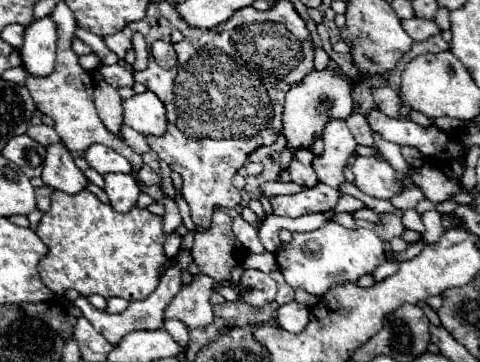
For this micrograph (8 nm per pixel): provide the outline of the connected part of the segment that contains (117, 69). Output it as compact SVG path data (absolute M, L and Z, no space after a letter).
M113 64L113 66L101 66L101 74L105 76L105 80L115 86L115 88L121 88L121 86L133 86L133 72L129 68L123 68L119 64Z

